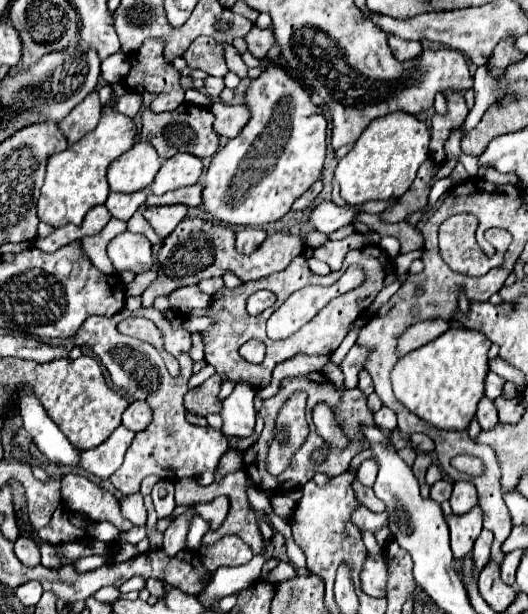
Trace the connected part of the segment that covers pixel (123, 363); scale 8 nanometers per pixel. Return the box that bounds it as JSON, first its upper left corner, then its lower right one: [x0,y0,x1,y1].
[72,308,228,496]

